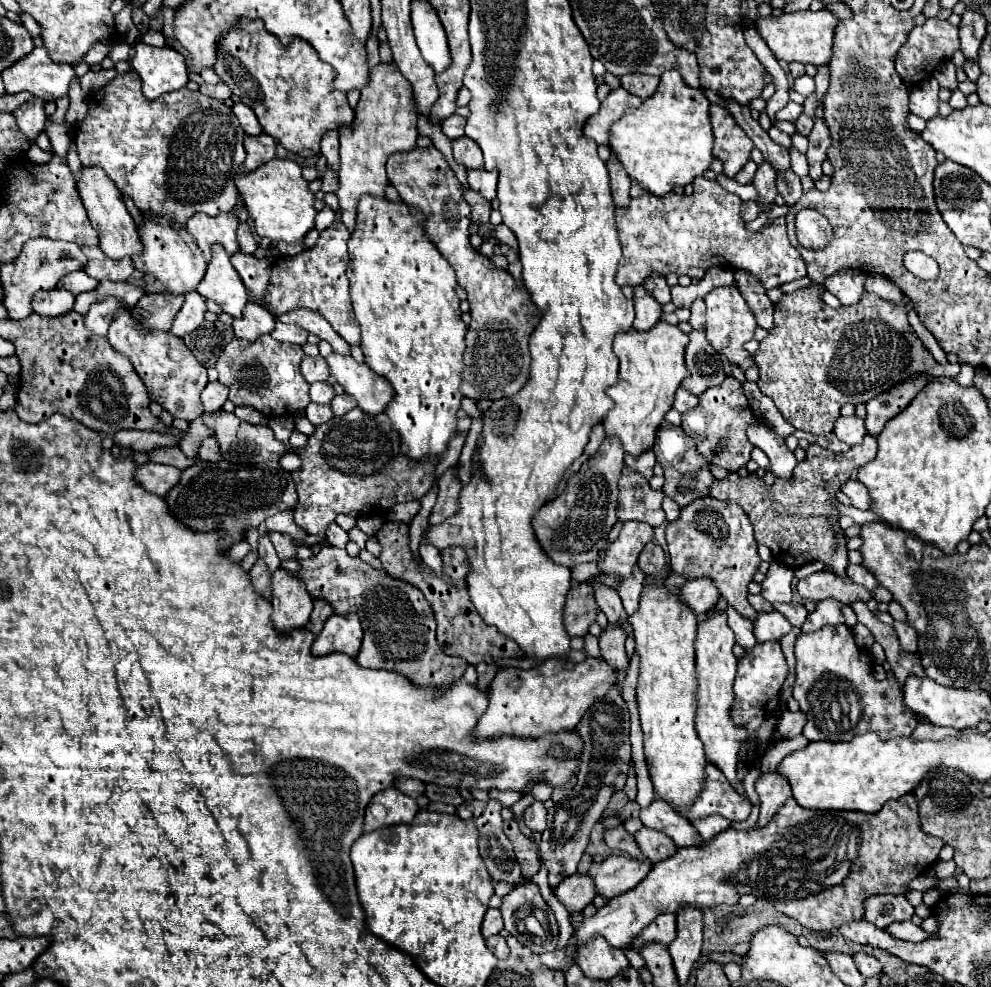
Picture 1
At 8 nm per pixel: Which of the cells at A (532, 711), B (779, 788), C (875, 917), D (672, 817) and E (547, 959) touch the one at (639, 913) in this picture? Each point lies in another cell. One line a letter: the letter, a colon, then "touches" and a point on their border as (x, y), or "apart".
A: apart
B: touches (775, 813)
C: touches (879, 894)
D: touches (691, 845)
E: touches (568, 957)

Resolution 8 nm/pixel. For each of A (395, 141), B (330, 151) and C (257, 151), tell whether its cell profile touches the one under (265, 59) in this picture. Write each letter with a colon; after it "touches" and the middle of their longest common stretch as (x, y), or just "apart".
A: touches (351, 121)
B: touches (323, 135)
C: touches (270, 136)

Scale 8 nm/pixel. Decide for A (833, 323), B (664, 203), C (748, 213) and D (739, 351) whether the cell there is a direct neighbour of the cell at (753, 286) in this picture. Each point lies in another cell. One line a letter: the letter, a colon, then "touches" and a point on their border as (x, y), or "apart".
A: touches (772, 317)
B: touches (753, 276)
C: apart
D: touches (747, 305)

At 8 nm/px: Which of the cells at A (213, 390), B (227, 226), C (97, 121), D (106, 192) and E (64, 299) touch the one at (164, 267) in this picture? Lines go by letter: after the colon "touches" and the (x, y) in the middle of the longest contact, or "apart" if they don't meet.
A: apart
B: touches (196, 244)
C: touches (165, 219)
D: touches (141, 243)
E: apart

